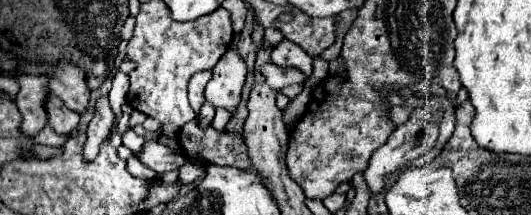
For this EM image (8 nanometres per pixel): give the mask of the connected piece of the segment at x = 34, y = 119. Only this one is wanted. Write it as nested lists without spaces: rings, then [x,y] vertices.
[[[18,76],[16,78],[20,82],[20,92],[16,96],[16,104],[18,110],[22,114],[22,124],[20,124],[20,132],[34,136],[36,132],[40,132],[46,126],[46,110],[44,110],[44,98],[48,96],[44,86],[48,82],[48,78],[44,76]]]

